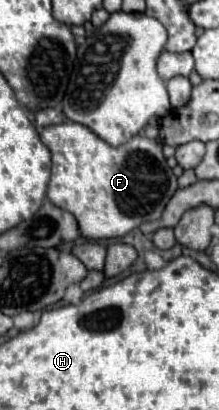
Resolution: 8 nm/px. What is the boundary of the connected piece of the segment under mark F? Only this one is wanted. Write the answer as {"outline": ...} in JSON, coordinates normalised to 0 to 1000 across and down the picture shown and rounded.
{"outline":[[[329,295],[201,310],[183,339],[237,368],[237,432],[219,446],[219,485],[256,505],[320,515],[347,529],[365,568],[393,583],[447,588],[566,578],[603,559],[639,554],[658,539],[712,539],[813,461],[804,427],[758,402],[758,383],[740,378],[740,349],[712,339],[621,329],[548,359],[511,359],[484,344],[466,344],[438,324],[420,324],[402,310]]]}

